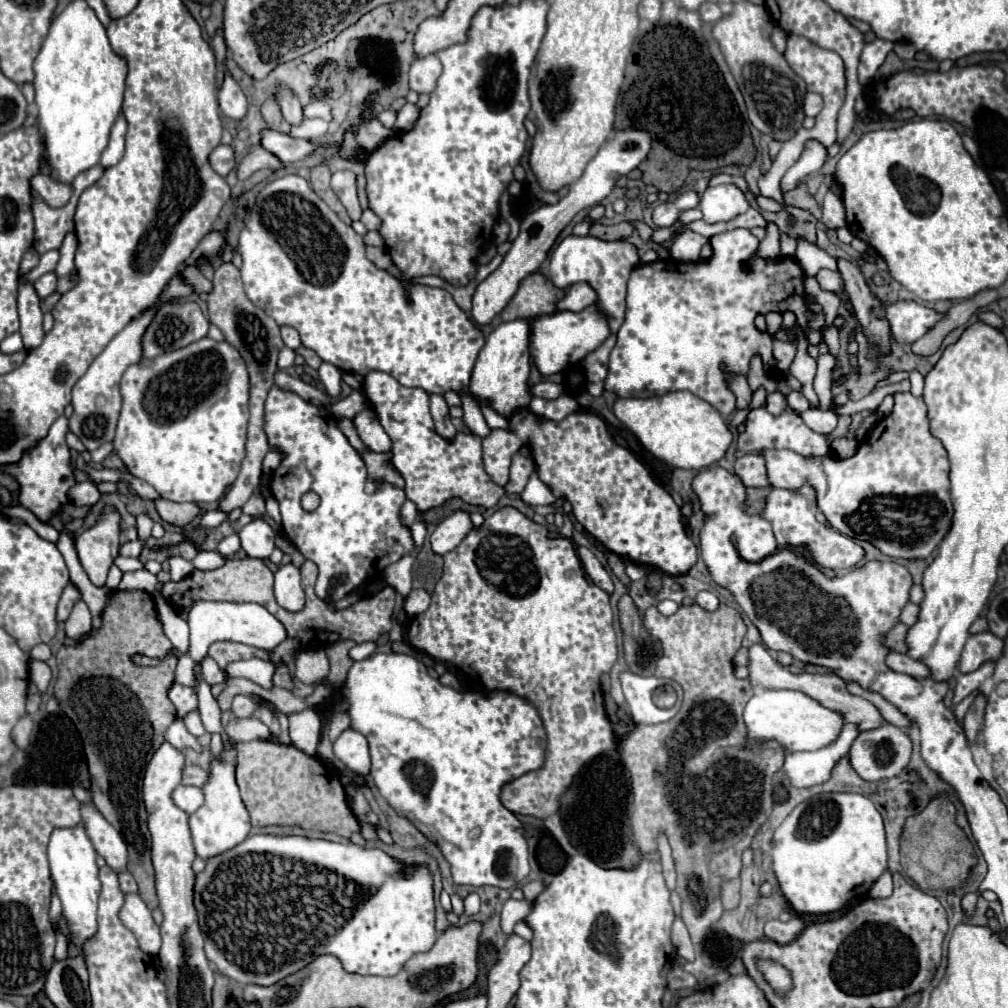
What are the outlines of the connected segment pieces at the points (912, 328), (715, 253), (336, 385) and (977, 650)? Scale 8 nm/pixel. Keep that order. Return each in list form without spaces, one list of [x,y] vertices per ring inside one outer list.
[[[898,301],[892,307],[886,307],[886,319],[890,321],[890,331],[898,341],[914,343],[932,329],[942,315],[914,301]]]
[[[734,229],[714,235],[710,245],[712,257],[706,261],[682,263],[676,259],[658,259],[632,271],[626,295],[626,319],[616,333],[616,345],[610,353],[606,391],[616,393],[618,397],[644,399],[686,389],[708,401],[724,417],[730,417],[736,409],[736,395],[732,389],[728,389],[728,377],[736,377],[736,373],[746,377],[754,355],[762,359],[768,377],[784,377],[774,369],[776,357],[772,353],[772,335],[768,331],[760,331],[754,325],[754,319],[758,315],[792,311],[796,315],[796,325],[808,333],[808,323],[816,317],[810,305],[816,303],[816,299],[808,297],[804,289],[806,275],[800,263],[792,257],[760,257],[760,241],[748,229]]]
[[[322,363],[322,367],[318,369],[318,373],[320,373],[320,381],[326,387],[326,393],[330,397],[338,397],[340,395],[340,375],[342,375],[342,371],[336,365]]]
[[[988,631],[978,633],[978,635],[970,635],[964,645],[958,669],[962,673],[972,673],[984,661],[996,661],[1002,651],[1004,651],[1004,641],[998,639],[996,635],[992,635]]]

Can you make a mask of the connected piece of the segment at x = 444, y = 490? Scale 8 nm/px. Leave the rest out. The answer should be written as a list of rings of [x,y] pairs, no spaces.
[[[370,371],[364,377],[364,393],[370,405],[374,407],[380,425],[392,439],[392,465],[404,477],[406,499],[414,501],[420,515],[432,507],[440,507],[444,501],[452,497],[460,497],[462,501],[484,509],[494,507],[504,493],[520,495],[530,473],[534,471],[534,463],[516,453],[510,481],[504,487],[496,485],[490,479],[490,475],[484,471],[482,439],[478,435],[456,433],[456,437],[448,441],[434,431],[428,393],[424,389],[408,389],[402,387],[388,373]]]

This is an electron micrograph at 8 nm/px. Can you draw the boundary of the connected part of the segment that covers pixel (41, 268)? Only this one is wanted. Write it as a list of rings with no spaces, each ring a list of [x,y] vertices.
[[[48,251],[48,253],[44,253],[42,257],[40,257],[40,265],[36,267],[36,269],[32,269],[32,273],[28,273],[28,281],[36,281],[40,275],[44,275],[44,273],[50,273],[50,271],[54,271],[54,267],[56,267],[56,263],[58,263],[58,259],[60,259],[60,251]]]

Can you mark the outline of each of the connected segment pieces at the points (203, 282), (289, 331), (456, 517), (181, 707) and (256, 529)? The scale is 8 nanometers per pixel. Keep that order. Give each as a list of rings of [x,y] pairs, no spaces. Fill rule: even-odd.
[[[184,267],[182,269],[182,275],[184,279],[196,289],[196,293],[210,293],[212,291],[212,283],[194,267]]]
[[[282,327],[282,341],[286,343],[286,347],[290,349],[298,349],[300,347],[300,335],[294,327]]]
[[[456,511],[454,515],[450,515],[448,519],[444,519],[434,533],[430,535],[430,545],[432,551],[436,555],[446,555],[448,551],[452,551],[464,537],[466,533],[472,529],[470,517],[464,511]]]
[[[178,683],[172,685],[172,689],[168,691],[168,699],[174,703],[178,715],[188,715],[190,711],[194,711],[198,707],[198,695],[196,691],[190,687],[182,687]]]
[[[256,519],[248,525],[244,525],[238,535],[242,541],[242,549],[248,553],[248,557],[268,559],[272,555],[276,531],[268,523]]]

